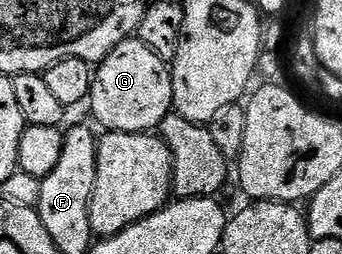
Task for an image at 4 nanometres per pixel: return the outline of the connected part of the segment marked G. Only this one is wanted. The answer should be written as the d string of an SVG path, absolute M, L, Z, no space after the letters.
M134 36L119 43L96 67L93 86L89 90L87 106L93 109L93 118L109 132L127 132L128 134L147 134L156 131L163 116L173 110L173 72L170 63L164 62L147 44Z

